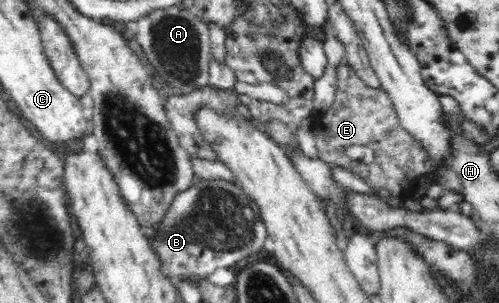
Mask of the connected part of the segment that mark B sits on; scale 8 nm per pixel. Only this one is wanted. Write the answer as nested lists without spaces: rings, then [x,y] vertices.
[[[195,177],[190,187],[174,196],[170,207],[157,224],[156,227],[143,228],[143,233],[158,256],[161,272],[176,287],[180,283],[190,282],[190,279],[206,277],[218,267],[234,267],[240,259],[262,250],[267,238],[267,230],[256,202],[246,196],[237,183],[222,179],[208,180]]]

